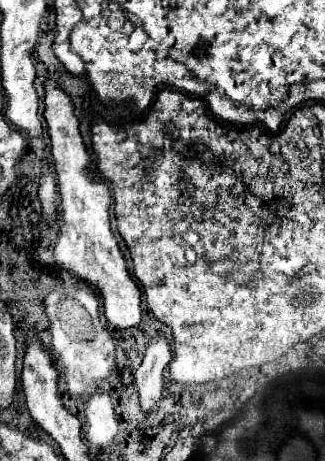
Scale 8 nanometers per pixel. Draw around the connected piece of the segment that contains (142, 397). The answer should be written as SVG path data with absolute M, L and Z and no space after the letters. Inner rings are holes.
M157 337L145 351L143 363L135 373L139 403L145 413L151 413L163 391L163 369L171 361L171 349L165 337Z

